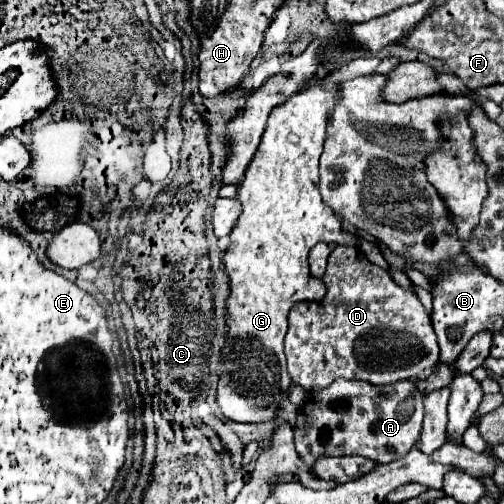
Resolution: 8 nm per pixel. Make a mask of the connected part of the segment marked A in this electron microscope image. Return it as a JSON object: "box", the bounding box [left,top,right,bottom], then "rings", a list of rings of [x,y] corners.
{"box":[295,379,423,469],"rings":[[[337,379],[331,387],[311,395],[297,415],[295,449],[311,469],[319,457],[363,455],[377,463],[403,457],[419,439],[423,423],[423,393],[415,389],[417,379],[391,385],[367,385],[365,381]]]}

